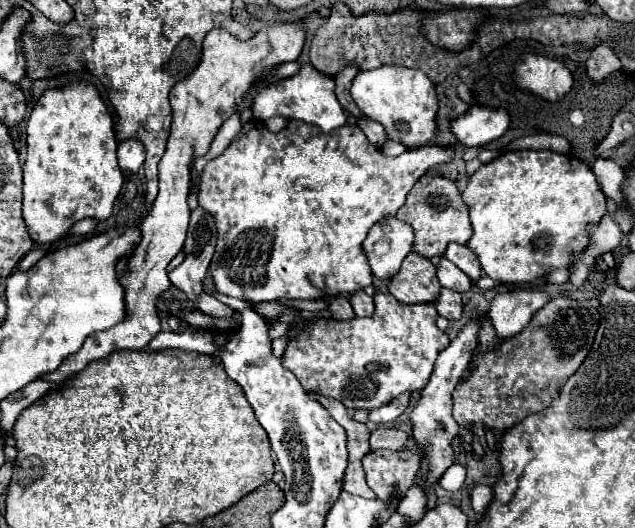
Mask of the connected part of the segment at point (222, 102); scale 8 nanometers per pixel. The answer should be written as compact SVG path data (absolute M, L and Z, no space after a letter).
M277 24L261 28L251 40L241 42L231 36L227 30L211 30L203 40L203 58L193 74L177 82L169 94L173 108L171 134L167 150L159 162L159 194L155 198L153 210L141 222L141 242L137 244L133 256L129 258L127 272L121 274L121 286L125 286L125 304L127 316L125 322L105 330L105 334L93 334L85 340L85 346L73 358L67 358L61 364L57 374L45 374L41 380L65 382L67 378L79 374L89 362L105 358L115 350L139 350L149 344L149 340L161 330L161 320L157 316L155 302L161 292L165 292L171 282L167 276L167 264L183 248L187 226L189 226L189 188L191 188L191 170L189 162L205 156L211 148L215 134L221 124L235 114L249 88L261 78L261 74L281 62L297 60L305 42L305 30L301 24Z

